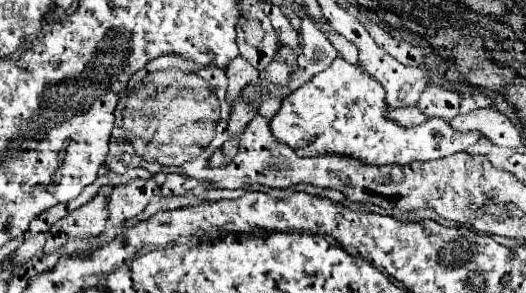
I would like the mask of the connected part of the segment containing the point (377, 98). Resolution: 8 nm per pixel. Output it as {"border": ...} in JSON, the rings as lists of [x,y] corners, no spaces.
{"border":[[[335,58],[327,70],[313,76],[281,102],[269,120],[269,128],[279,144],[293,148],[301,158],[337,154],[369,166],[445,158],[463,152],[481,138],[479,132],[455,132],[449,122],[441,118],[431,118],[413,128],[399,128],[399,124],[387,120],[387,110],[383,86],[365,74],[359,64]]]}

